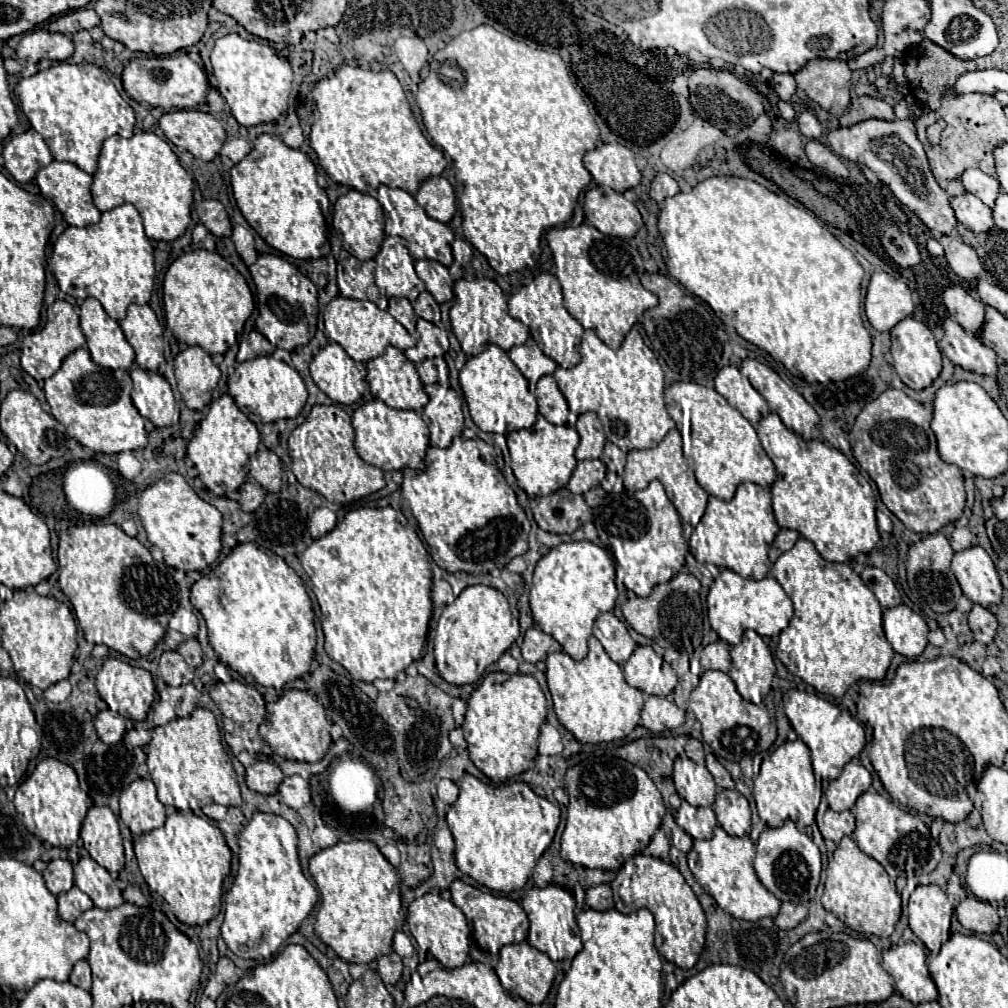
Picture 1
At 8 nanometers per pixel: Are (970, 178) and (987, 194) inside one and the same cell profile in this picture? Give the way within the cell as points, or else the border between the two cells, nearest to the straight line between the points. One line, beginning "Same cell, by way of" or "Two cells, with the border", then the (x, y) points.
Same cell, by way of (980, 187)

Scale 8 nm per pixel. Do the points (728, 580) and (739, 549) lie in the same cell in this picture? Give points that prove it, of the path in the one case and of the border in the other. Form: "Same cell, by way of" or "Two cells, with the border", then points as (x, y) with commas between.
Two cells, with the border (721, 568), (735, 571), (735, 573), (738, 573), (741, 577), (743, 577), (743, 579), (761, 580), (771, 575)

